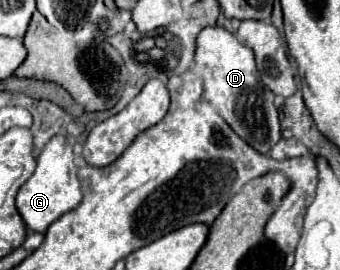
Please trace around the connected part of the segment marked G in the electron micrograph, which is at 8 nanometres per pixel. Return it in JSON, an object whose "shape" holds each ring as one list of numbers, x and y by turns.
{"shape":[[54,135,46,143,46,147,42,149,42,153,38,157,36,171,20,187,20,191,16,195,18,213,20,213,22,221,26,223,26,227,30,227,32,231,44,233,58,217,72,211,80,201,82,201,82,191,80,191,80,181,78,181,78,175,76,175,72,147,66,141,66,137]]}

